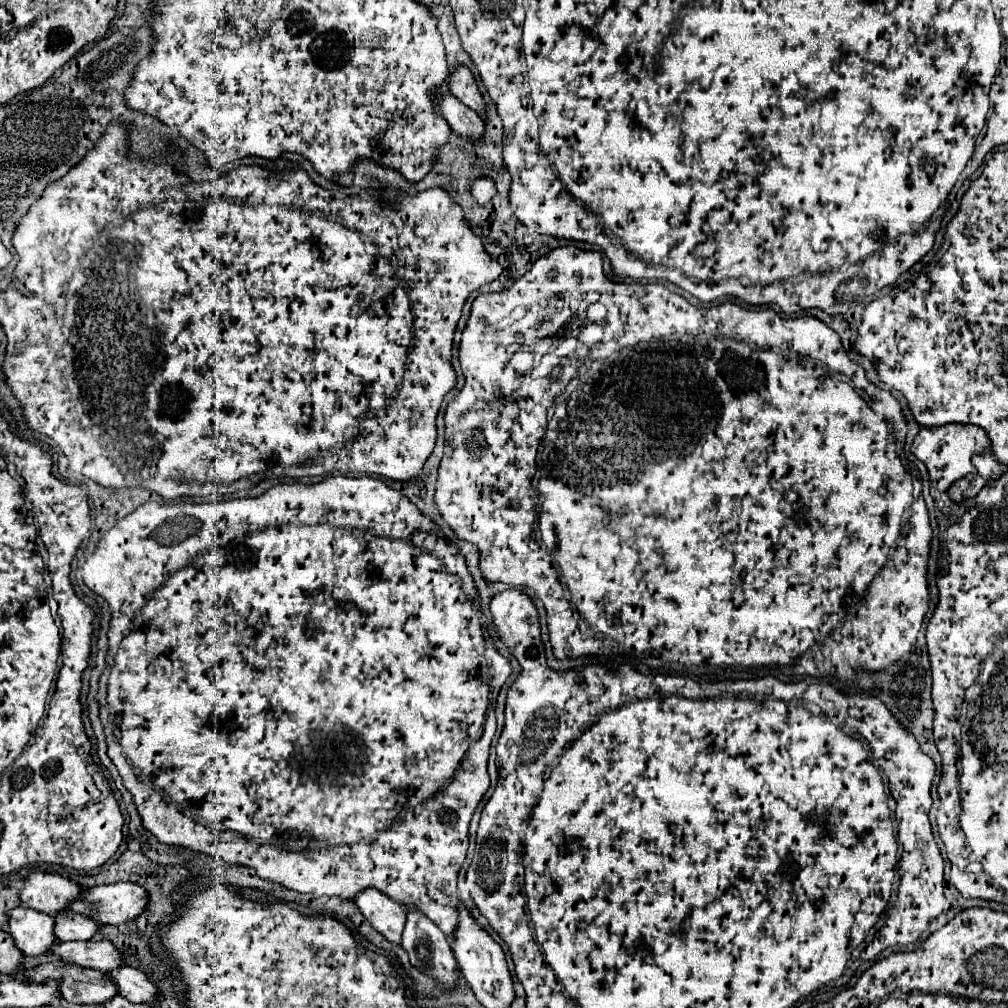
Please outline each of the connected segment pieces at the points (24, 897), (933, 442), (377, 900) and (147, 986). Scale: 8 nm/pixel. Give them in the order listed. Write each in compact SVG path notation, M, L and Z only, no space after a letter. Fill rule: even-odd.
M30 872L22 880L20 890L20 900L24 906L38 912L46 912L50 916L64 910L78 896L80 896L78 884L48 872Z
M944 424L942 428L922 428L920 434L916 436L914 444L912 444L912 452L914 456L918 456L930 474L930 492L934 500L950 500L946 490L952 482L964 478L968 472L972 472L972 462L970 458L974 454L982 454L982 452L990 452L990 438L986 436L986 432L982 432L982 428L974 428L970 426L962 426L962 424Z
M366 888L366 892L358 892L354 904L384 938L388 938L390 942L400 942L406 922L406 910L402 904L390 900L390 896L382 896L376 888Z
M128 966L116 968L110 974L110 978L118 984L118 994L130 1002L146 1004L146 1002L152 1002L158 994L158 990L150 984L146 974L134 968L128 968Z

